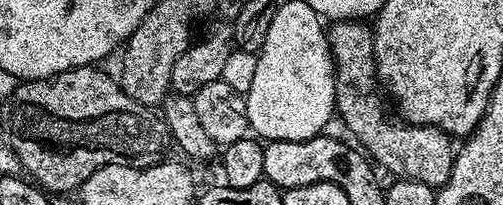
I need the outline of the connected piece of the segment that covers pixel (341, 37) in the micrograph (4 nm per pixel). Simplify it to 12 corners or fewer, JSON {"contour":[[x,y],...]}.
{"contour":[[327,30],[336,113],[382,171],[440,188],[454,139],[385,111],[373,31]]}

